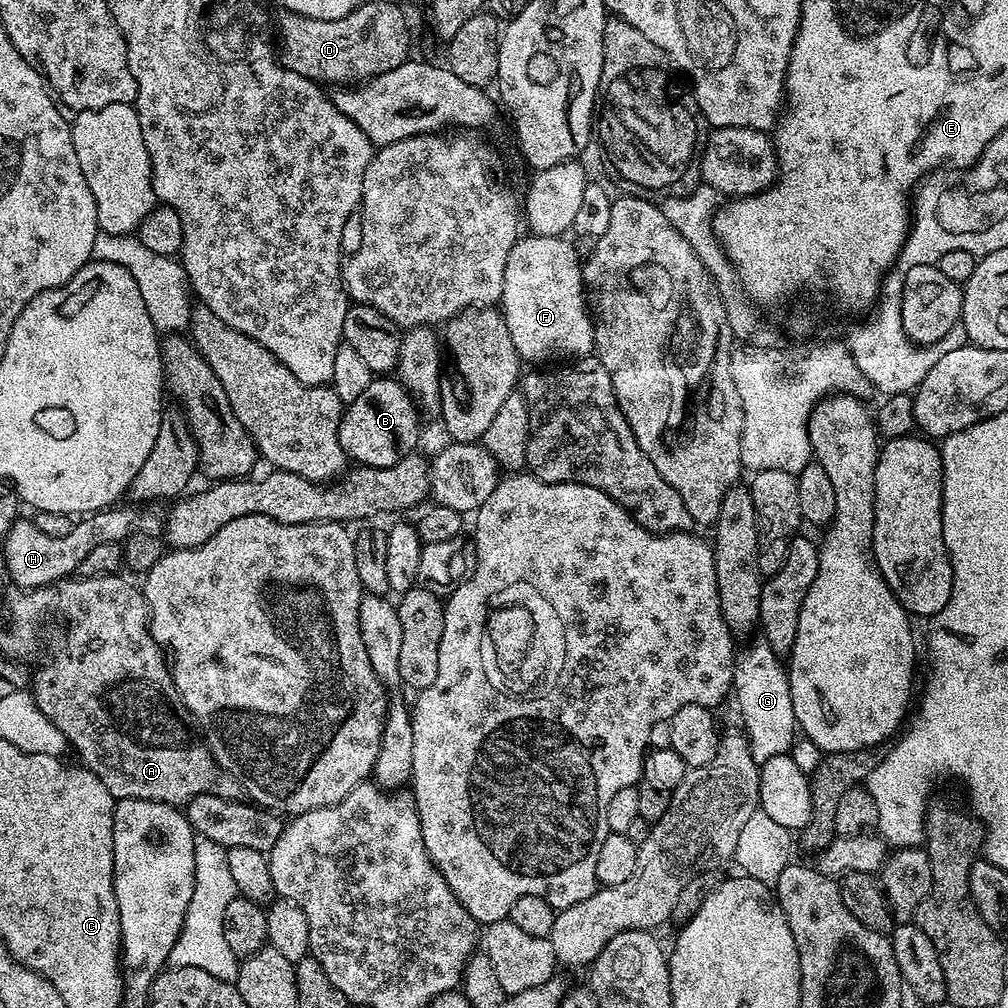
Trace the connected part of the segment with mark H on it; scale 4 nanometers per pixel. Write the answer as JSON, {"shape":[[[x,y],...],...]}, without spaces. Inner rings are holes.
{"shape":[[[120,507],[102,508],[99,512],[77,519],[70,534],[62,538],[42,534],[31,519],[17,518],[12,524],[12,529],[8,531],[7,538],[2,542],[2,558],[6,562],[8,573],[12,575],[13,584],[27,589],[55,584],[58,580],[71,577],[82,558],[86,558],[97,546],[103,546],[105,542],[120,544],[138,524],[135,514],[130,509]]]}

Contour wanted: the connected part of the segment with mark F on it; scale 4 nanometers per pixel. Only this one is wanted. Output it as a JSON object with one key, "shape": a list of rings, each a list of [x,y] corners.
{"shape":[[[526,234],[516,240],[506,258],[500,310],[515,349],[527,363],[581,359],[595,349],[595,325],[585,298],[582,260],[567,240],[564,236]]]}

